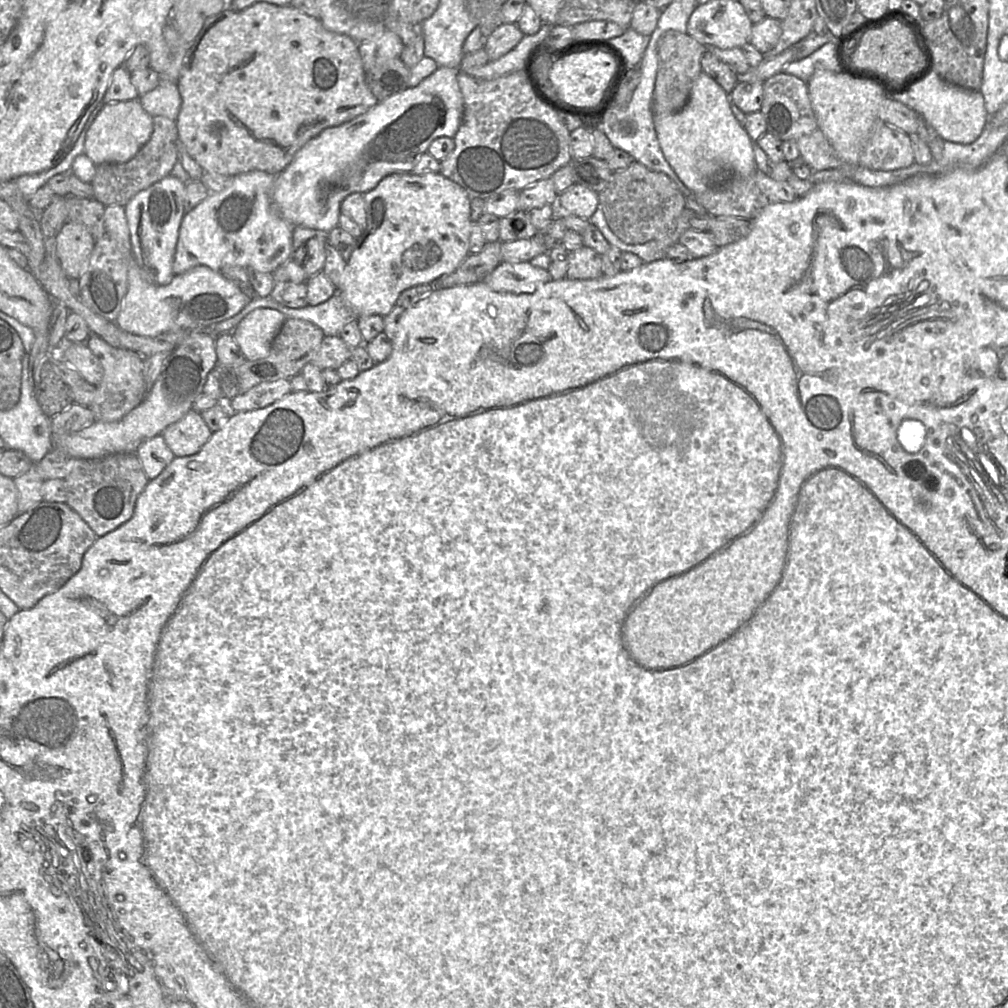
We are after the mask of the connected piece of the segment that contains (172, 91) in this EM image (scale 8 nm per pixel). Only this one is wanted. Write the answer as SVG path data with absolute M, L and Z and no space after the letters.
M160 79L159 84L153 90L139 97L139 102L152 117L164 116L176 121L182 99L177 82Z

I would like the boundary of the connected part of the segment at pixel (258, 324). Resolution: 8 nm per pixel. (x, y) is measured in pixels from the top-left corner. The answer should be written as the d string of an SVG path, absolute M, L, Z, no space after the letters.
M257 308L244 317L231 333L246 360L255 361L269 355L285 321L285 315L276 309Z

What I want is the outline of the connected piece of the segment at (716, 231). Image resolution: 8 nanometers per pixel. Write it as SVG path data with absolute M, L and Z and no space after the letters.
M717 216L709 217L709 232L717 248L736 242L751 230L751 219Z

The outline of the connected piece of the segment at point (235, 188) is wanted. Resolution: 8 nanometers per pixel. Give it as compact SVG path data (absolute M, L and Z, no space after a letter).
M253 170L235 175L231 184L220 192L210 194L191 211L187 212L180 224L172 270L180 275L188 270L205 265L220 272L224 267L252 267L257 271L273 273L292 255L292 233L295 226L285 220L271 200L271 190L276 175Z

